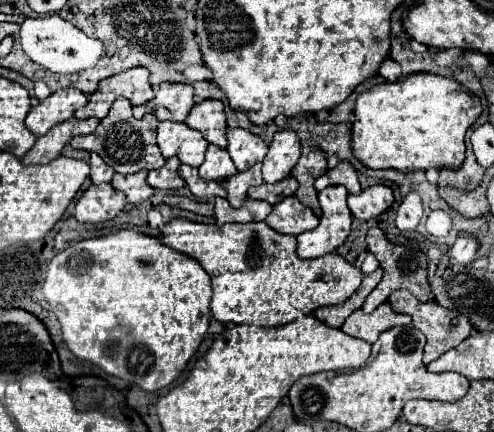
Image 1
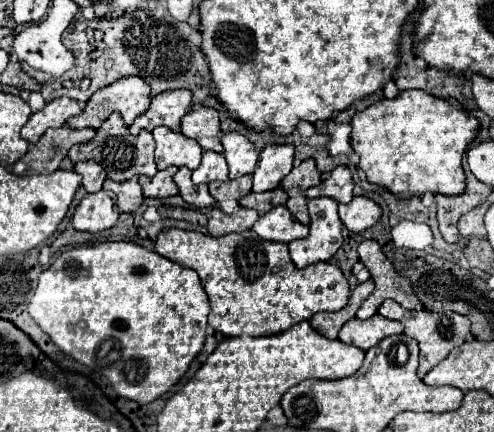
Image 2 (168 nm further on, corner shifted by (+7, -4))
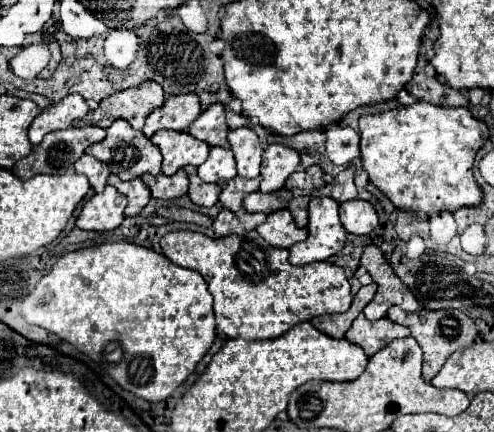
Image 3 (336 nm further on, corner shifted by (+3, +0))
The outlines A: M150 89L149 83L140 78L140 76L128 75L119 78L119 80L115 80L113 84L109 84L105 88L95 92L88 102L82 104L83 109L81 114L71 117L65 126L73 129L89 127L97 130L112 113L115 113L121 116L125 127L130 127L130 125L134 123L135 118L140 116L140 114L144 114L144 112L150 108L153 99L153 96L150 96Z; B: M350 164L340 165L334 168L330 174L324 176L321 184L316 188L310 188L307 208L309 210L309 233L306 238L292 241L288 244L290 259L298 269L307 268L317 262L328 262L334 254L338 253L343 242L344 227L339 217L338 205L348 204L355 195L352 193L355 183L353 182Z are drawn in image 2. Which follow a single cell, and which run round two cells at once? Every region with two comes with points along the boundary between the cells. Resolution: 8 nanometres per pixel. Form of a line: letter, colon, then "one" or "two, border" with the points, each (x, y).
A: one
B: two, border (309, 199), (316, 196), (327, 196), (339, 203)

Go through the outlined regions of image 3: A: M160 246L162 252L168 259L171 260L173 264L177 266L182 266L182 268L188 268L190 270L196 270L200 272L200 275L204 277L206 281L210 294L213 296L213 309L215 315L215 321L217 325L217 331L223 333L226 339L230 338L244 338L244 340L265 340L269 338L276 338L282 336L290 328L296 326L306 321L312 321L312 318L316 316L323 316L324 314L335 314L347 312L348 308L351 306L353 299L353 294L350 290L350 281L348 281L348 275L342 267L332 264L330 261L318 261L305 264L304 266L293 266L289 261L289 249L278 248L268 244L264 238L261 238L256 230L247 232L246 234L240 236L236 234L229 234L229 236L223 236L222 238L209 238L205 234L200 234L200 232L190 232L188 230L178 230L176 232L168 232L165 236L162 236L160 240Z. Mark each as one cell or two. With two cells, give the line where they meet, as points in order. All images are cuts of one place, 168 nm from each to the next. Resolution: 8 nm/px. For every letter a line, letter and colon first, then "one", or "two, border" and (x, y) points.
A: one

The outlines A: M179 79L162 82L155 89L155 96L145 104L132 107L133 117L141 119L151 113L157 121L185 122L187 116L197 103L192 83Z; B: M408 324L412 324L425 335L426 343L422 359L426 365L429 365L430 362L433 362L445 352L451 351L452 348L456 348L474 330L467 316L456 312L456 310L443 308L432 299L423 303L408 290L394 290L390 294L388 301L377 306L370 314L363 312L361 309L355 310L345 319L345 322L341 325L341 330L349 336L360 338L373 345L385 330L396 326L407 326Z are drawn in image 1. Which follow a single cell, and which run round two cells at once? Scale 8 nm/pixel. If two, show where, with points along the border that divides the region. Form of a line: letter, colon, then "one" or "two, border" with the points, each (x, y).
A: one
B: two, border (388, 301), (395, 311), (406, 313), (411, 318), (412, 323)

